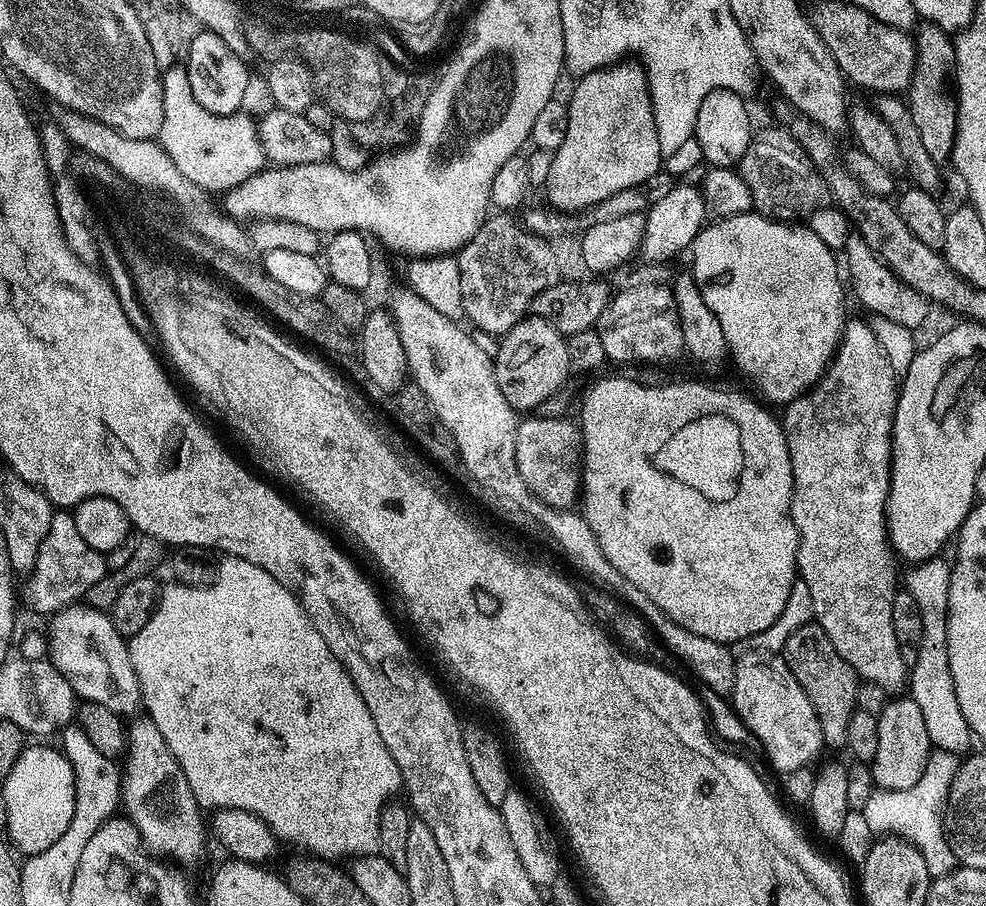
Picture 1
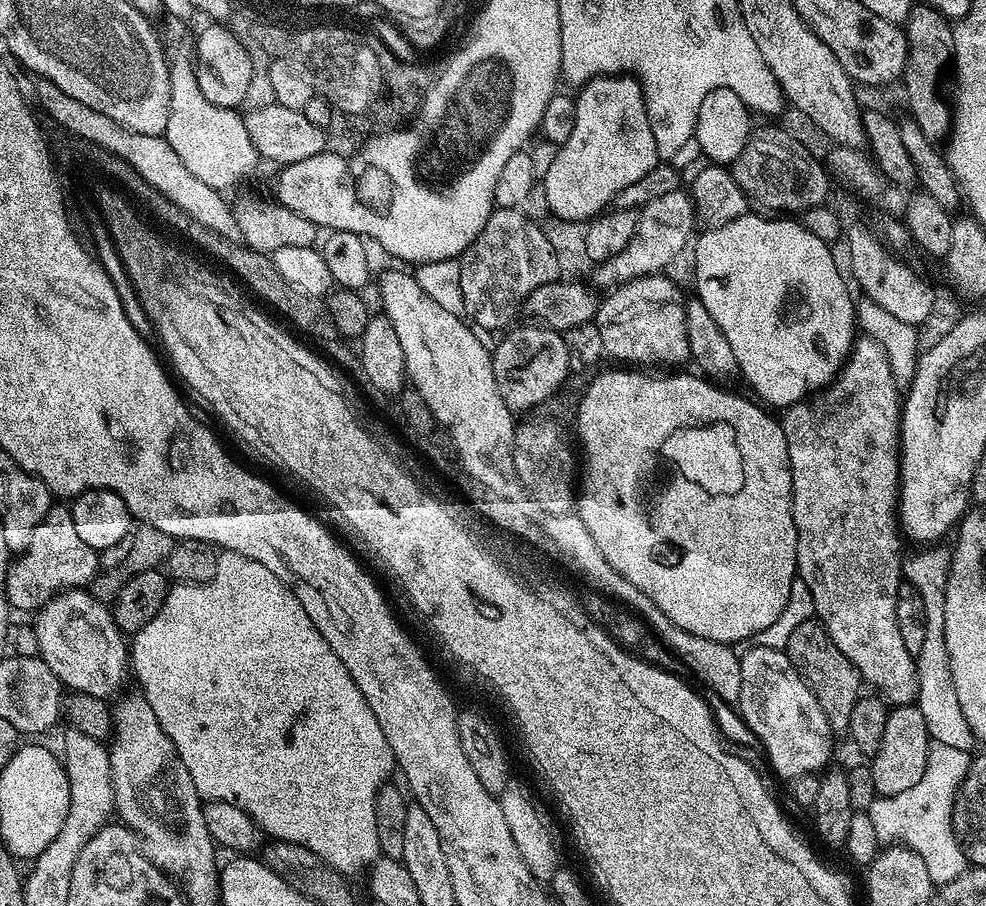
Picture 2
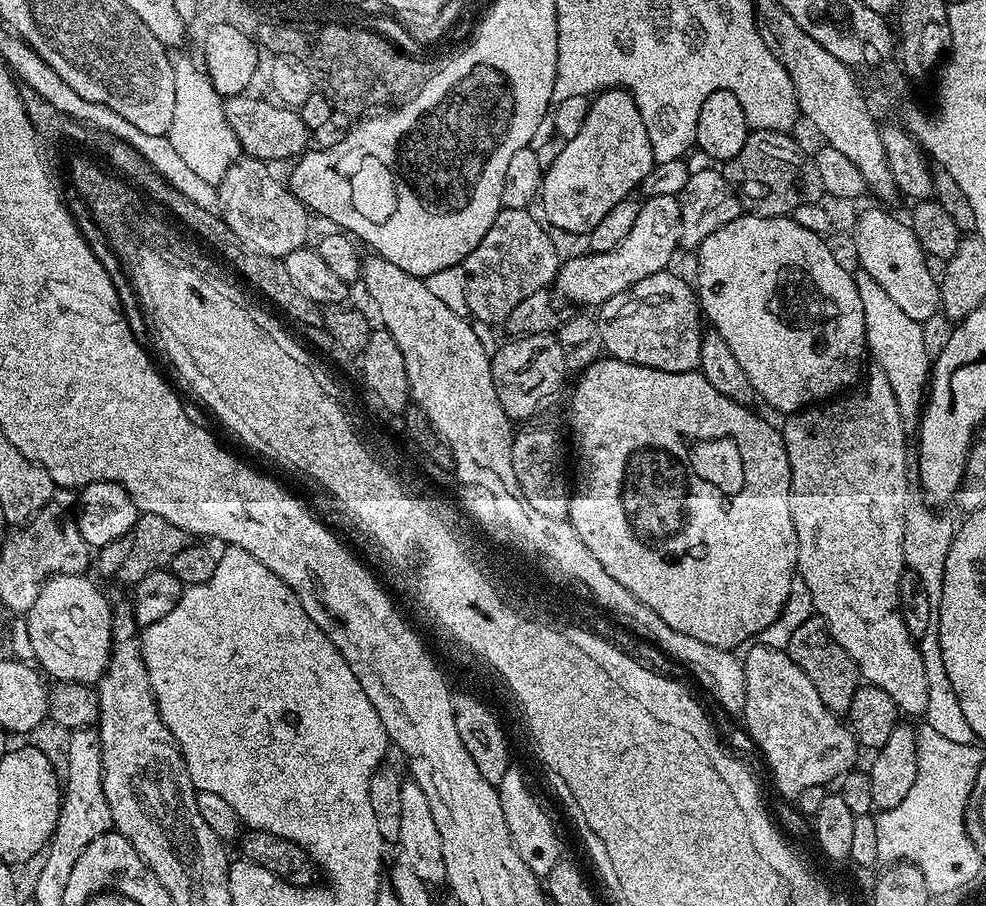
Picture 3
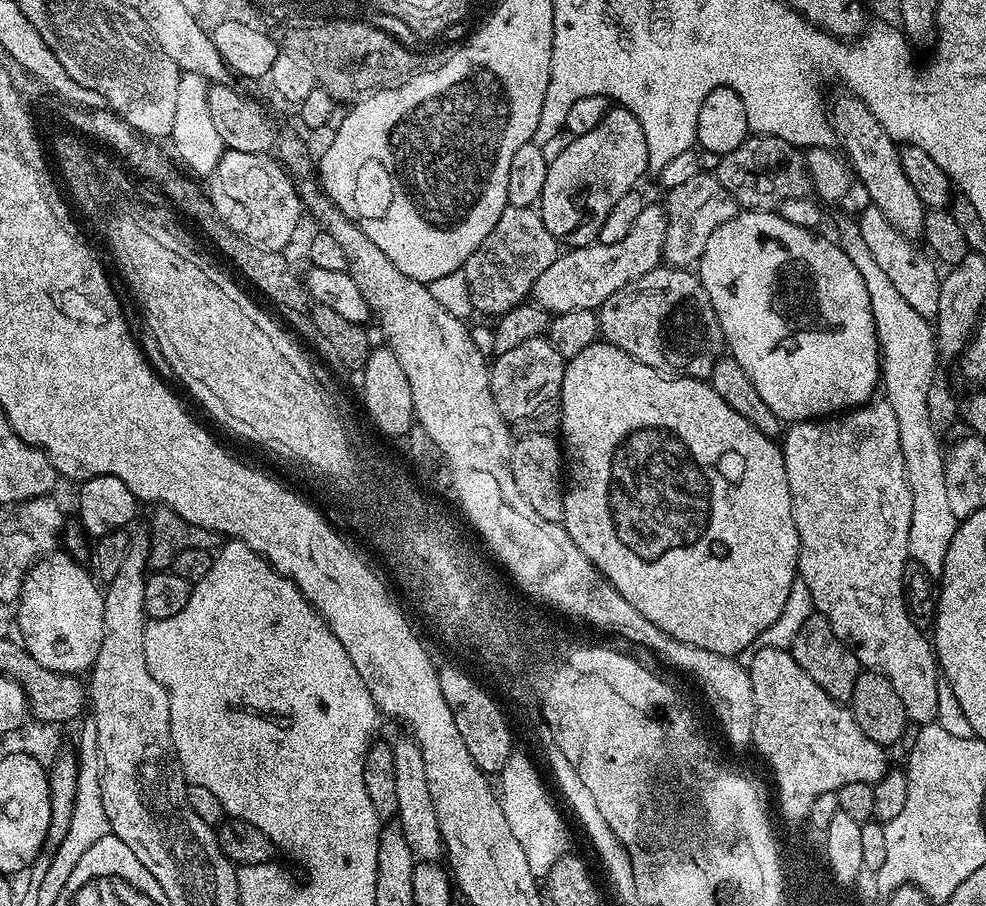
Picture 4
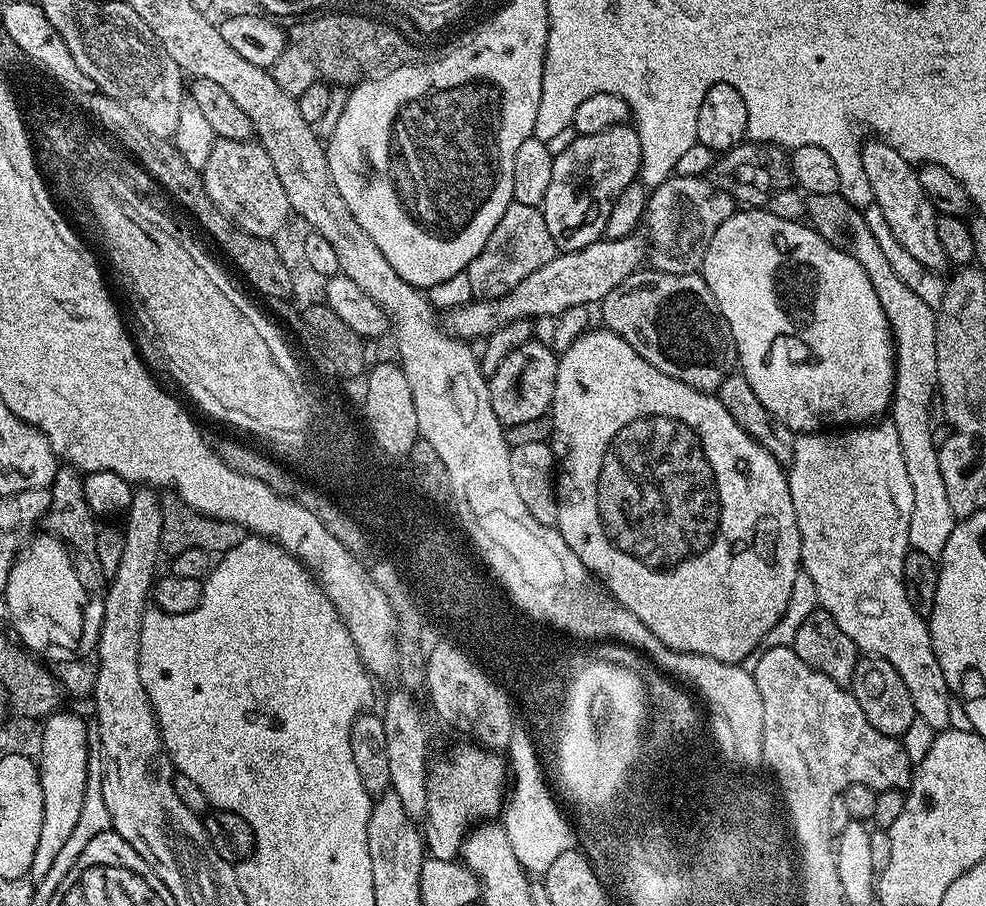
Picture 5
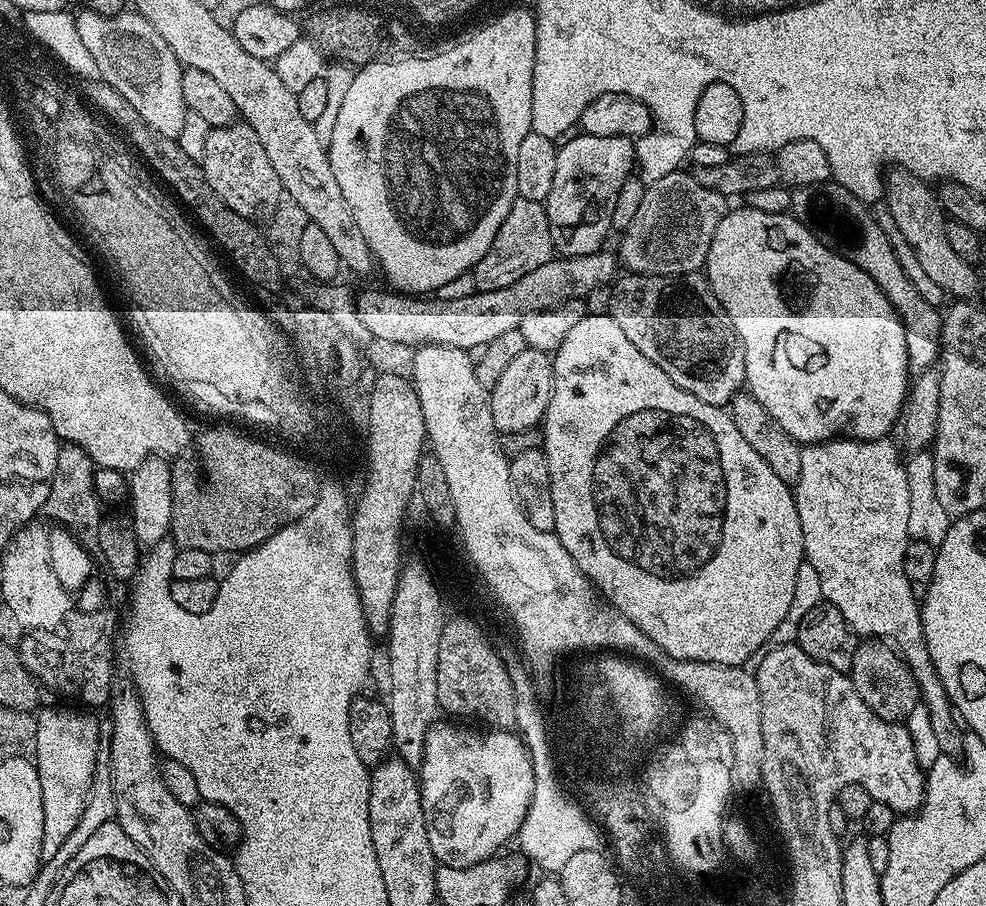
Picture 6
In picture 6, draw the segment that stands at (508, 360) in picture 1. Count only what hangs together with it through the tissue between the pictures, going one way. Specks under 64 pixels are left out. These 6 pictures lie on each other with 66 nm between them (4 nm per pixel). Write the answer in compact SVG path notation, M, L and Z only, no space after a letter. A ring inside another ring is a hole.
M525 346L522 354L515 356L510 361L510 366L502 370L502 378L498 378L498 382L490 390L488 405L497 433L518 434L537 427L550 406L550 394L553 390L552 356L542 350Z

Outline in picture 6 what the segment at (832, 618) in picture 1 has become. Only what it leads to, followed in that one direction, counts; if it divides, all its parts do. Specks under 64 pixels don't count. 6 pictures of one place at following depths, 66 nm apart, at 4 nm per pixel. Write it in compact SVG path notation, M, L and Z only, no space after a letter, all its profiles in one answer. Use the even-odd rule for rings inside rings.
M833 438L825 440L823 444L801 447L802 470L794 485L794 495L798 506L798 522L802 522L804 554L806 563L818 570L824 600L839 610L853 633L860 638L887 642L908 664L920 691L923 707L928 707L928 724L932 727L932 736L940 747L939 751L945 756L956 758L964 751L965 733L946 694L946 686L942 686L942 678L938 678L938 670L934 670L934 662L930 662L930 650L926 650L926 638L922 634L921 601L912 593L912 583L906 578L906 570L902 570L902 558L910 539L910 486L902 456L900 460L901 449L896 449L890 441L888 438Z

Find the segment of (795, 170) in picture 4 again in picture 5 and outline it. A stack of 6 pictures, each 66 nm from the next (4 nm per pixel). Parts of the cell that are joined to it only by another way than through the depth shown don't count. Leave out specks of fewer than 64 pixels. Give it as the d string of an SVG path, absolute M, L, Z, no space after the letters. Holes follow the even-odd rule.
M745 142L729 152L721 152L713 159L707 179L718 190L732 196L733 201L744 206L764 206L778 190L793 187L792 162L789 153L779 144L758 144Z

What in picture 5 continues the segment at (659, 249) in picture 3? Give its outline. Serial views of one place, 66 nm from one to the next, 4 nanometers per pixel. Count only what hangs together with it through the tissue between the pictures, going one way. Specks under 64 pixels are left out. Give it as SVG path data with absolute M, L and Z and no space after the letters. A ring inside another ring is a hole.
M639 235L610 240L601 238L582 250L560 252L546 266L538 266L534 274L529 274L506 294L497 300L472 299L468 304L447 309L446 328L451 335L459 336L465 342L476 342L486 338L498 326L515 320L532 320L538 316L562 314L570 306L596 306L630 274L634 274L645 263L646 244Z

